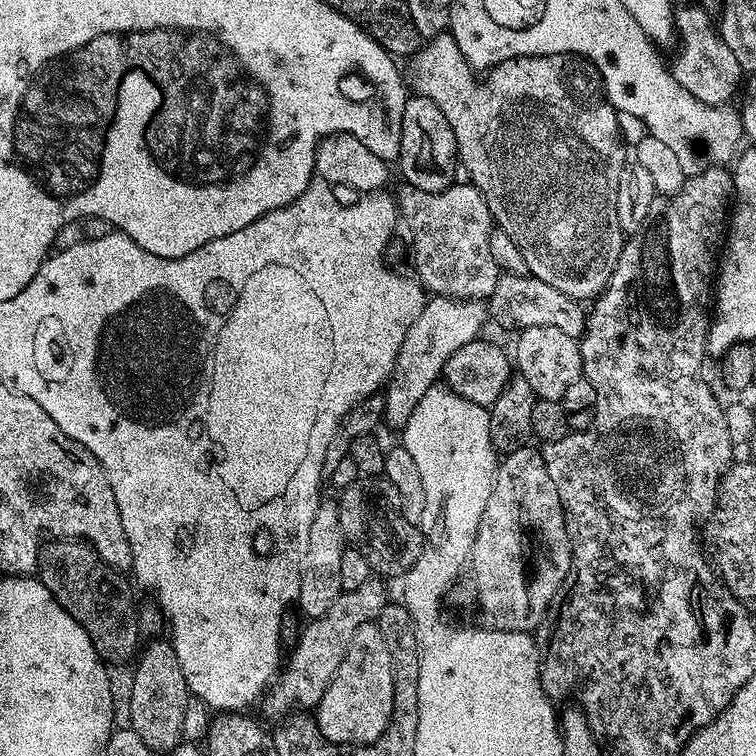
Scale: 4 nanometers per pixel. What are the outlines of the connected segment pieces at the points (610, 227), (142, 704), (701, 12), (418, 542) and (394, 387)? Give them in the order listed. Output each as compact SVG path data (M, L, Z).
M441 34L439 36L433 36L427 42L421 43L417 47L414 55L411 57L412 60L412 80L410 76L410 84L412 84L417 93L426 98L430 98L438 106L438 110L442 110L442 114L446 114L446 122L450 122L450 130L454 130L454 138L456 139L456 155L458 157L459 163L468 171L467 179L470 181L477 190L484 196L484 201L486 206L490 210L492 219L494 221L495 227L499 229L501 233L505 236L509 236L513 239L514 245L517 246L518 250L522 252L522 257L526 260L526 266L528 267L529 273L538 277L542 282L550 282L550 286L554 286L554 290L562 290L562 294L571 296L573 300L578 300L581 302L591 301L603 292L604 288L608 284L608 279L611 278L611 274L615 269L615 264L618 262L620 251L623 250L626 232L620 229L620 224L622 224L622 218L618 214L616 209L616 196L620 193L622 187L622 181L620 181L620 175L624 172L624 148L620 145L620 120L621 117L618 115L615 108L613 108L610 101L608 101L608 96L604 93L604 81L600 79L600 71L592 65L592 63L585 58L585 56L578 56L574 52L559 52L558 54L546 54L545 56L516 56L512 60L504 60L501 64L497 64L495 68L491 69L487 73L488 76L484 81L479 84L476 81L477 73L473 70L471 66L466 62L466 58L462 54L462 50L458 50L458 46L454 42L454 38L451 34Z
M167 639L156 640L145 648L143 645L135 664L132 697L128 700L128 716L132 719L130 727L138 734L138 738L142 738L142 742L146 742L150 750L158 754L170 754L185 739L184 719L188 716L188 700L190 701L182 666L178 666L178 654Z
M684 6L675 11L678 50L673 62L670 62L672 76L683 89L693 94L696 100L709 104L712 107L722 106L734 94L737 93L742 78L743 68L734 57L734 52L725 44L725 40L720 36L719 29L709 18L709 11L697 6Z
M361 475L359 480L339 493L338 503L338 518L342 522L345 541L363 554L377 577L403 577L414 566L414 562L418 562L424 549L424 535L413 521L411 524L400 513L400 492L388 481L387 476Z
M432 296L425 303L422 314L414 318L410 330L406 330L406 338L402 338L394 370L388 377L386 389L382 394L385 425L389 424L390 427L400 430L406 422L410 422L410 414L414 414L414 406L418 406L422 394L437 387L451 355L481 335L480 327L483 326L484 320L486 321L486 308L479 300L456 300L453 296Z

